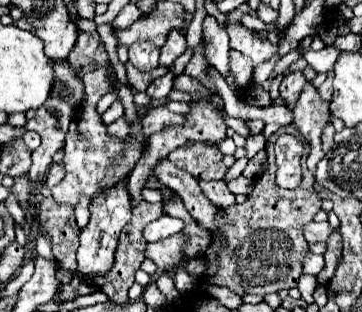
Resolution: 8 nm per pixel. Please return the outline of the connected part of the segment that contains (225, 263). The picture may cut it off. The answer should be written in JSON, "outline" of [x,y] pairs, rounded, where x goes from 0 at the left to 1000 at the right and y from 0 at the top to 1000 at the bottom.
{"outline":[[[762,426],[740,446],[735,484],[740,484],[740,542],[707,574],[696,619],[685,625],[685,644],[669,657],[635,657],[624,670],[602,670],[586,657],[547,580],[514,554],[497,548],[486,529],[475,529],[464,510],[442,510],[436,535],[425,535],[425,561],[436,580],[448,580],[459,599],[492,619],[536,708],[591,753],[619,753],[619,798],[602,811],[602,881],[564,875],[564,901],[591,913],[624,913],[635,933],[674,946],[674,939],[713,939],[740,946],[779,926],[807,926],[823,913],[823,888],[834,881],[834,837],[845,824],[851,772],[840,766],[840,721],[867,708],[867,689],[884,676],[890,638],[862,599],[862,574],[840,574],[840,587],[823,606],[779,606],[762,593],[762,503],[757,503],[757,452]]]}

